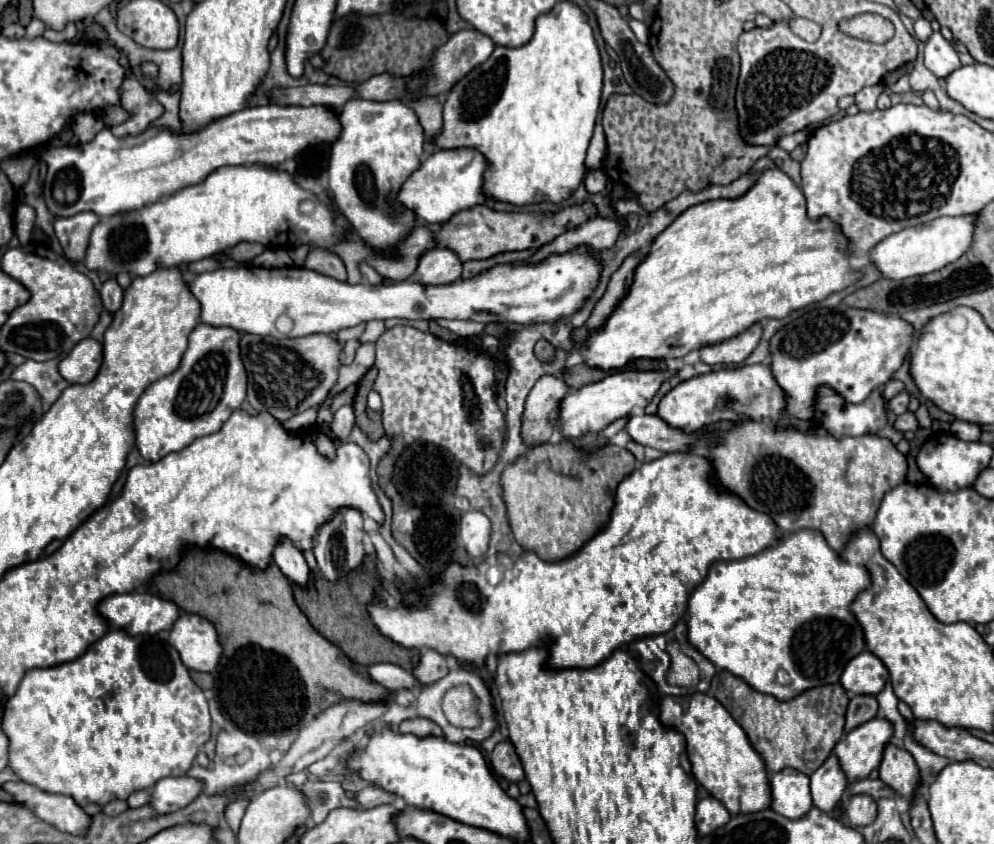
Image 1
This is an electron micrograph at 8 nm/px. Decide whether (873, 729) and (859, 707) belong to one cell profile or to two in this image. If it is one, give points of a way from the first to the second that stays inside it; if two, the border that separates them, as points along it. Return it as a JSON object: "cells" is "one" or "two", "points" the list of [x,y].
{"cells":"two","points":[[845,734],[865,724],[868,720],[873,720],[877,717]]}

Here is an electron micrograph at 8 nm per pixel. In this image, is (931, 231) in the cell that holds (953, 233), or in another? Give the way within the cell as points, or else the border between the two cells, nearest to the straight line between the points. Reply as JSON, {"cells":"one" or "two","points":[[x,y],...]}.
{"cells":"one","points":[[942,241]]}

